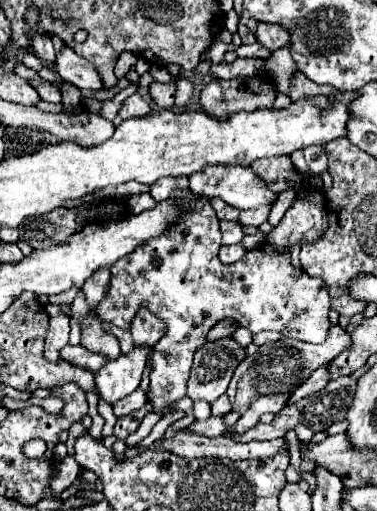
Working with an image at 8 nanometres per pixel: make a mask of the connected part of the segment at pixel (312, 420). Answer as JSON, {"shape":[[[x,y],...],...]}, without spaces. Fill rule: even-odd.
{"shape":[[[342,376],[338,380],[332,380],[332,382],[328,382],[326,388],[322,388],[322,392],[316,392],[314,396],[302,398],[300,402],[282,408],[282,412],[278,412],[276,418],[270,424],[258,422],[254,428],[250,428],[248,432],[244,432],[242,436],[232,436],[232,438],[234,440],[274,440],[278,436],[284,436],[286,430],[294,430],[298,424],[310,426],[312,432],[322,432],[332,422],[338,422],[338,420],[344,418],[344,414],[348,412],[348,408],[352,404],[356,388],[358,388],[358,380],[354,376]]]}

